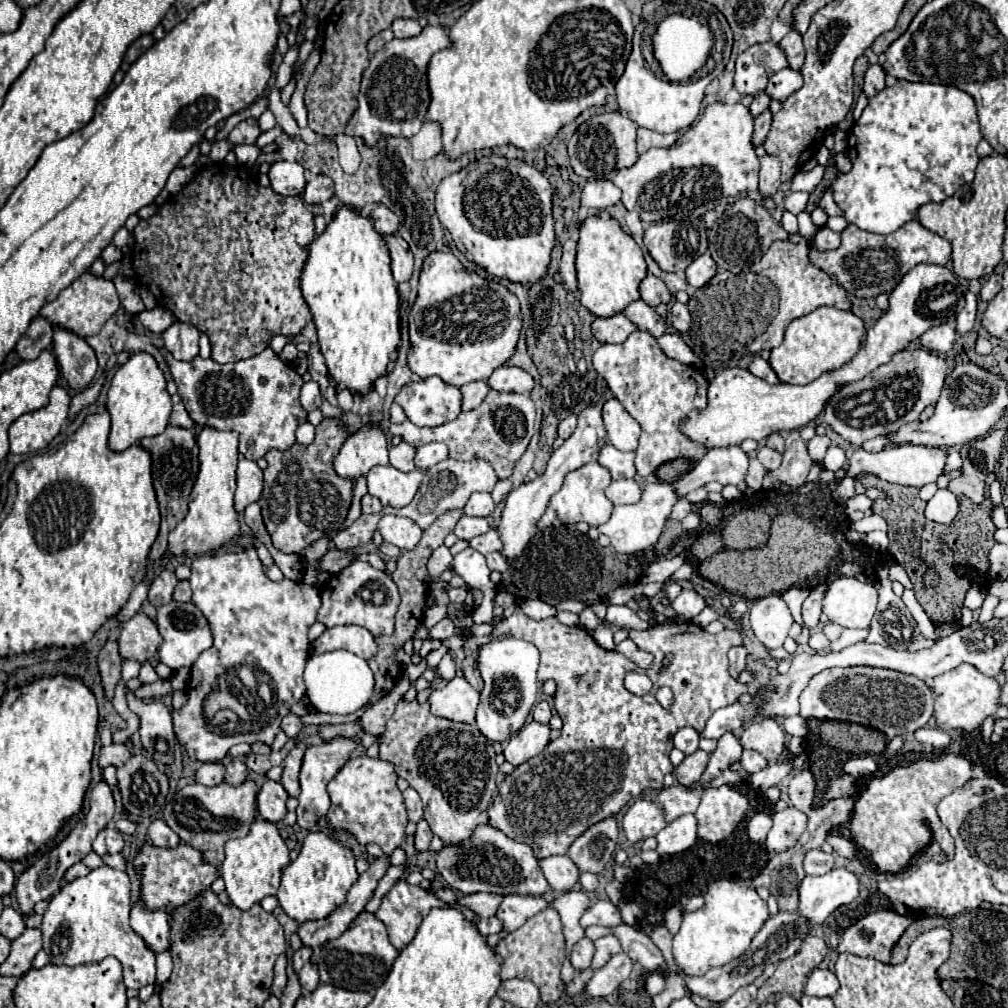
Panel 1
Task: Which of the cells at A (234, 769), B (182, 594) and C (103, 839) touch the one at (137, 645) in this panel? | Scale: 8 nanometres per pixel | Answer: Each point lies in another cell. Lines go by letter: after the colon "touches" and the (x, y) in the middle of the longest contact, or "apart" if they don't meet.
A: apart
B: apart
C: apart

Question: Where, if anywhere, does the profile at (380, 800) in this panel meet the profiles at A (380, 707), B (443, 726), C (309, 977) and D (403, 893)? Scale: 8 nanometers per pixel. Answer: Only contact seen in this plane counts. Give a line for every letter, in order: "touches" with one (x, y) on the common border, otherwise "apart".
A: apart
B: touches (390, 763)
C: apart
D: apart

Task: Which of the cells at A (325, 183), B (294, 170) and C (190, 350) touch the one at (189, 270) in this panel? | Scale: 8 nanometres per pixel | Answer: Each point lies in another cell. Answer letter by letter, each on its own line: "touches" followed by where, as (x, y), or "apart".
A: touches (303, 200)
B: touches (283, 195)
C: touches (192, 325)

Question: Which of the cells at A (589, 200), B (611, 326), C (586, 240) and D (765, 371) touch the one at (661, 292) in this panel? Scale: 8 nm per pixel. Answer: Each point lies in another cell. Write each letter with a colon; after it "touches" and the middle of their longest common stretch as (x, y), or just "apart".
A: apart
B: apart
C: touches (640, 283)
D: apart

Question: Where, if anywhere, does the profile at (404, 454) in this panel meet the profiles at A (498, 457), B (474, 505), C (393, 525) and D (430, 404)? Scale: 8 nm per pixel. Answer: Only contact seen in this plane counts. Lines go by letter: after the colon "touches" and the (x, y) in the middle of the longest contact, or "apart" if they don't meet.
A: touches (409, 443)
B: apart
C: apart
D: apart

